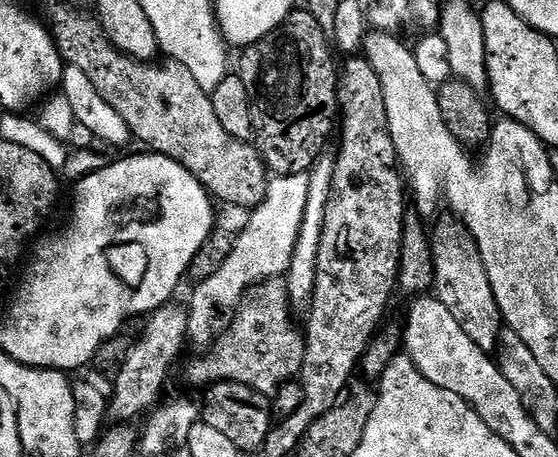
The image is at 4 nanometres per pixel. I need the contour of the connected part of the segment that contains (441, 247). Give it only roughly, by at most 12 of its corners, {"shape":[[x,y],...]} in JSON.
{"shape":[[434,229],[434,296],[495,354],[500,308],[475,239]]}

